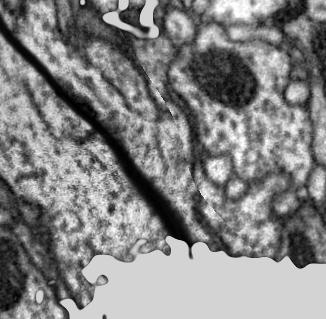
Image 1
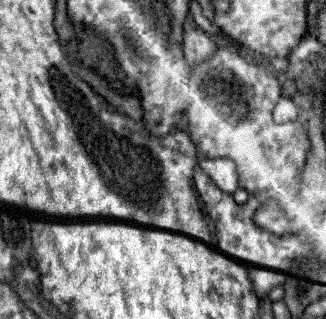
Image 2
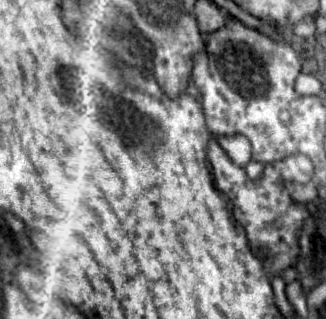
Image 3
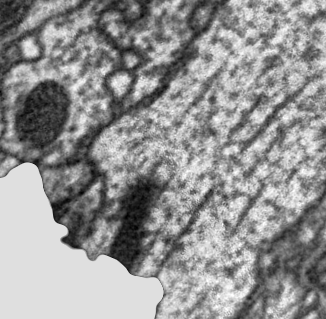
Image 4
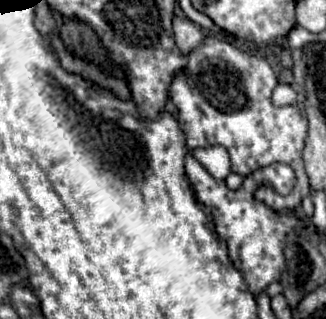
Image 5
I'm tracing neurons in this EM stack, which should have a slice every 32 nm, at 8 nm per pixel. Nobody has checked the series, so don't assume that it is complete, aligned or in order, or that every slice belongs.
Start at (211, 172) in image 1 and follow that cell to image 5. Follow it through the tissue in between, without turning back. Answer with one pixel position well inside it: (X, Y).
(215, 160)

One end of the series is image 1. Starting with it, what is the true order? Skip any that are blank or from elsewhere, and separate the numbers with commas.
1, 4, 3, 5, 2

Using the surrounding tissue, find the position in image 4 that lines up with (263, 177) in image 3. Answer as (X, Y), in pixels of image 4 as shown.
(132, 50)

